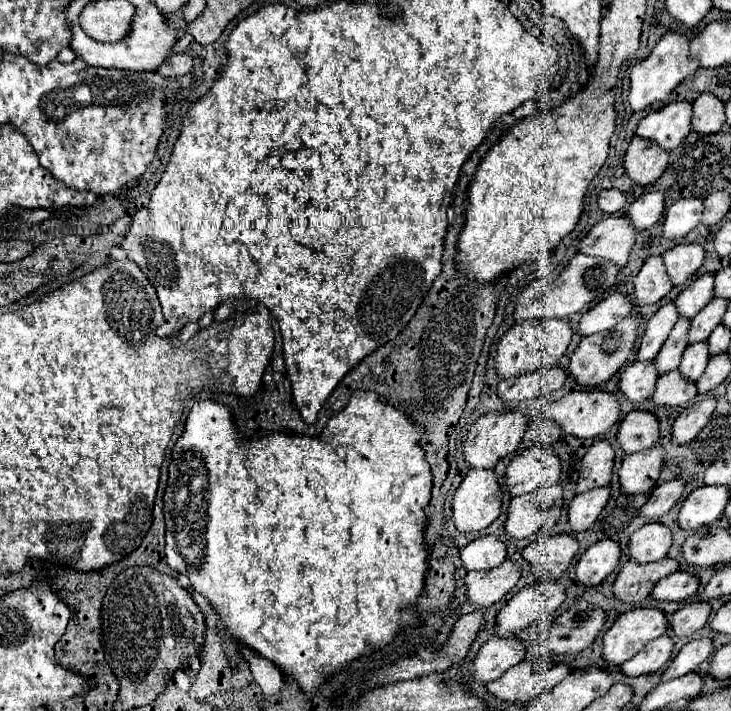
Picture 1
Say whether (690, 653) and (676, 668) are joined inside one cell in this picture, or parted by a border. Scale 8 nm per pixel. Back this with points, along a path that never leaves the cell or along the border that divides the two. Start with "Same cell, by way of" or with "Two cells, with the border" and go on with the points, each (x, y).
Same cell, by way of (684, 662)

